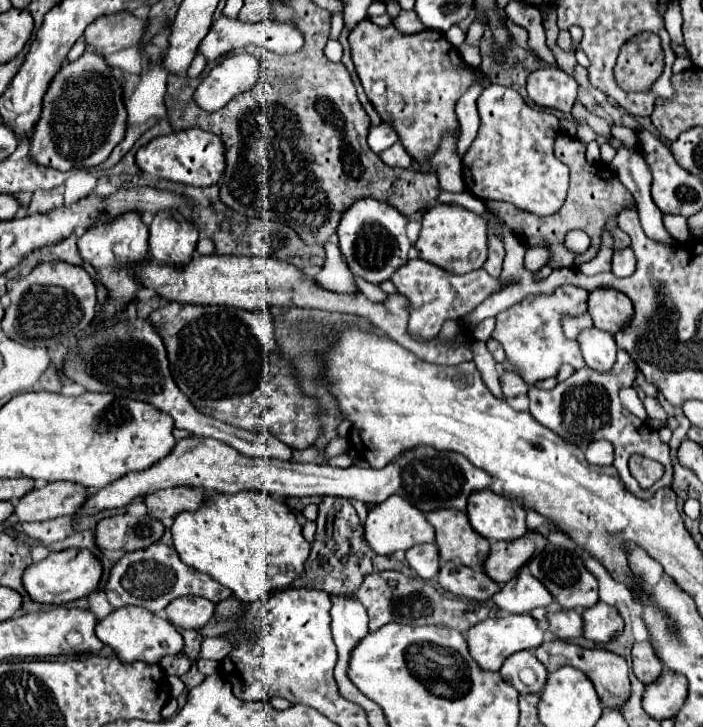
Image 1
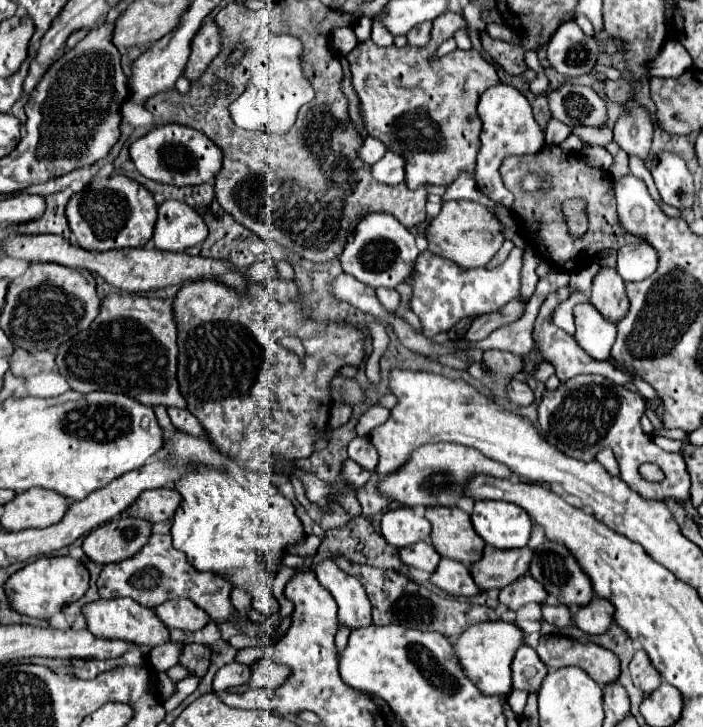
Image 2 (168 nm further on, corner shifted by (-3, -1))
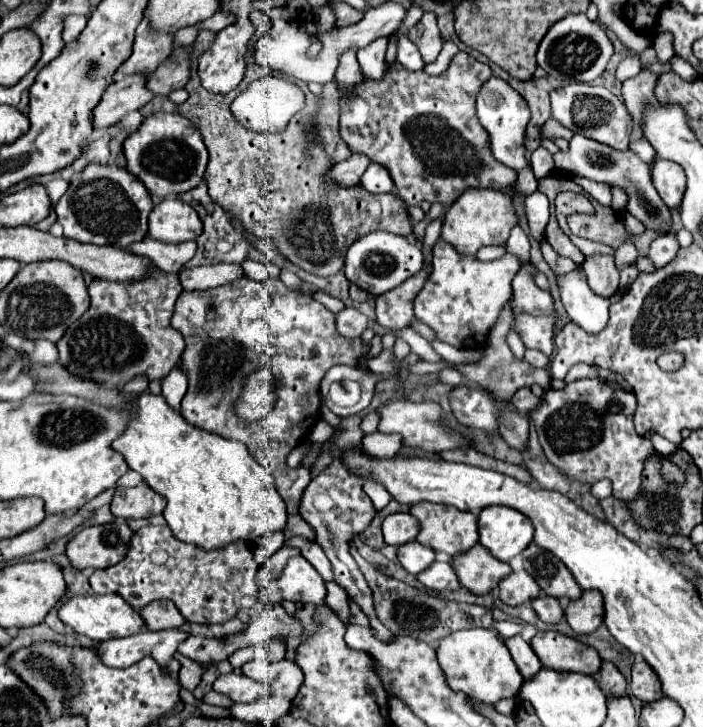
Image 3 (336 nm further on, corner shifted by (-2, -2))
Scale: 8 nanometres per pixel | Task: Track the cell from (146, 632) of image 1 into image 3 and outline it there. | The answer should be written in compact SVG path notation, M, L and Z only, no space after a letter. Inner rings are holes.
M82 595L72 597L60 607L60 619L72 627L78 635L86 635L94 641L106 641L114 637L130 637L146 629L146 623L140 611L132 609L122 597L118 595Z

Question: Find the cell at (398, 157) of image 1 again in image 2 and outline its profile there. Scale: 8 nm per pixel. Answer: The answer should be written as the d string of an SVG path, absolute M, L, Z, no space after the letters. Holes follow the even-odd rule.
M387 152L377 164L371 166L371 174L379 184L387 186L397 186L405 182L405 172L403 172L403 156L397 156L395 152Z

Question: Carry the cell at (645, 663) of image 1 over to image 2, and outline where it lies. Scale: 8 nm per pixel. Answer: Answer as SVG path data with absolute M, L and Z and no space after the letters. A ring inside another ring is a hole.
M637 650L635 652L629 668L631 668L631 680L633 680L633 684L639 690L643 690L645 694L651 694L655 688L661 686L661 676L653 668L649 656L643 650Z

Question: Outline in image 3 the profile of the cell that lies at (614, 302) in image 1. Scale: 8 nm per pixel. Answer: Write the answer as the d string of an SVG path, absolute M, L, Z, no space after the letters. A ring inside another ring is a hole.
M594 255L594 257L588 257L582 263L582 269L584 269L586 277L588 277L590 289L596 295L610 299L618 291L620 277L618 277L618 269L614 265L614 257L612 255Z

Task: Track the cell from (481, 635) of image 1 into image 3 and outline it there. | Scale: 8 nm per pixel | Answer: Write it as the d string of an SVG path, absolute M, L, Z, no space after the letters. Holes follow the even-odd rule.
M462 629L458 633L452 633L450 637L444 637L436 649L440 667L446 675L446 681L450 689L466 693L476 703L492 705L500 699L516 697L518 689L522 687L524 679L518 673L510 651L504 643L504 639L496 633L496 629Z

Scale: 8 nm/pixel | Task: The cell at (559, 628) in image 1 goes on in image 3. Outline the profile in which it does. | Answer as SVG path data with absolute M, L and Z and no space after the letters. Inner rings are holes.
M540 595L532 601L534 611L538 613L538 617L548 623L548 625L556 625L564 619L564 611L560 607L560 601L556 597L548 597L548 595Z

